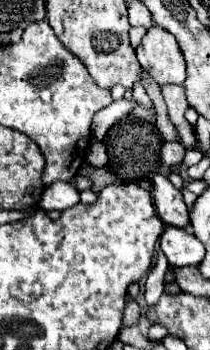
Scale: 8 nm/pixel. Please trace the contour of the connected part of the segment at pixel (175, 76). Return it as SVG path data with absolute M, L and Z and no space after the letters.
M153 25L145 33L137 47L137 59L159 85L181 85L185 81L183 53L171 33L159 25Z

